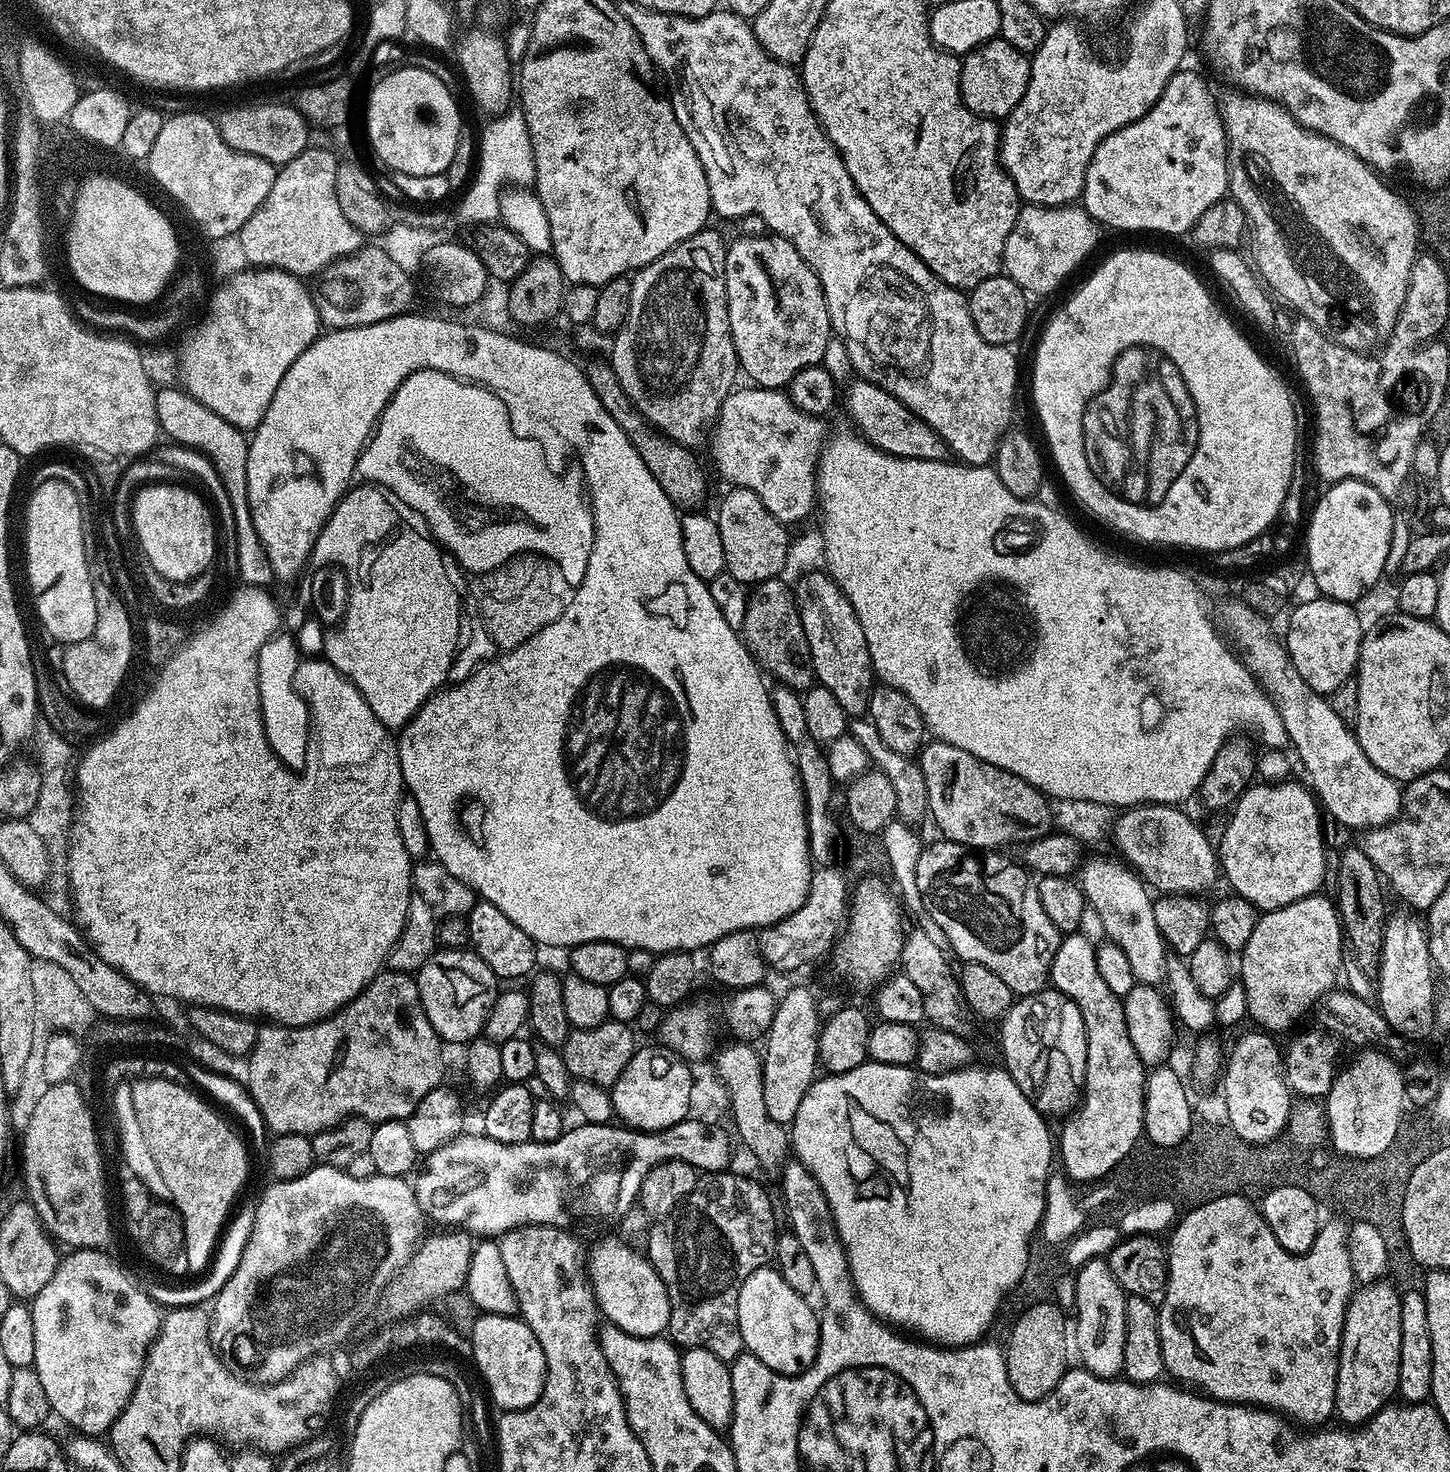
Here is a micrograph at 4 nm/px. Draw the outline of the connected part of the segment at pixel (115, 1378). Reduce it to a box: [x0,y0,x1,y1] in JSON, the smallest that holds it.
[30,1248,162,1438]

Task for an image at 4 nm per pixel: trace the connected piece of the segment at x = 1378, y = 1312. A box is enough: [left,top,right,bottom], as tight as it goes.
[1335,1283,1402,1426]

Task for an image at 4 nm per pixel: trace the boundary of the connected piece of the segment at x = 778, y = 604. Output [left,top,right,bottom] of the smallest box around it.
[742,579,816,694]

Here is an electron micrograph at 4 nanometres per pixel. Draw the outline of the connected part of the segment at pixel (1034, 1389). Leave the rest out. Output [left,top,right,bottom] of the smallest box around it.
[1006,1302,1070,1400]

